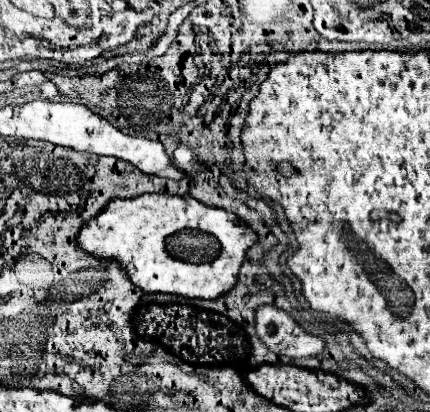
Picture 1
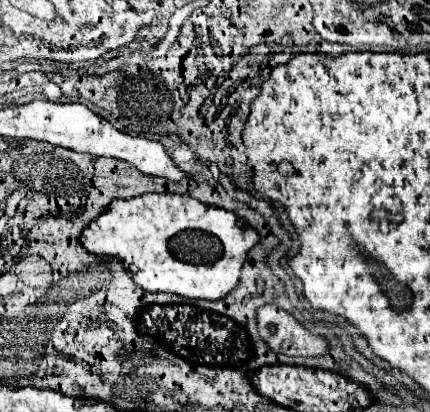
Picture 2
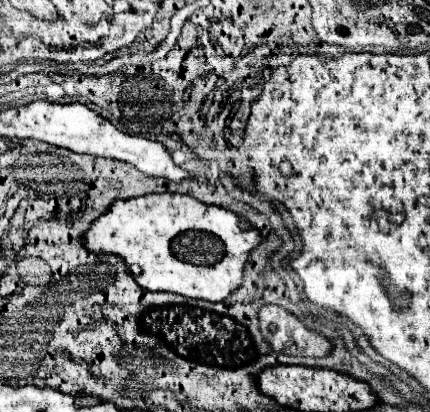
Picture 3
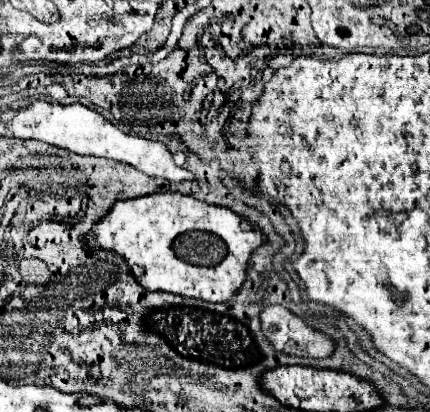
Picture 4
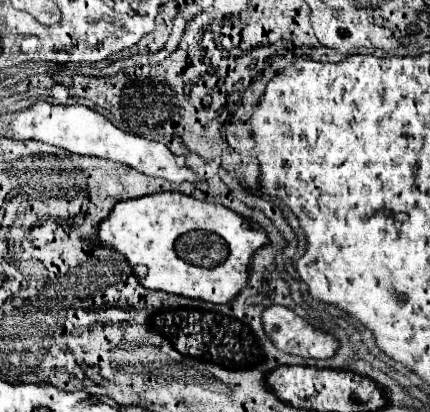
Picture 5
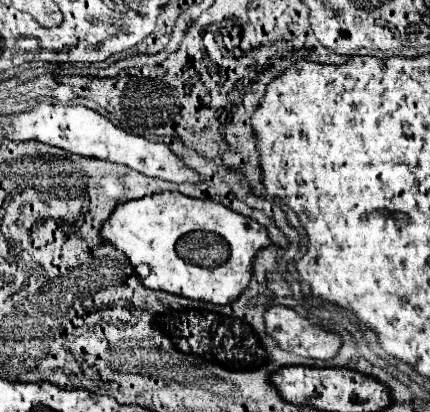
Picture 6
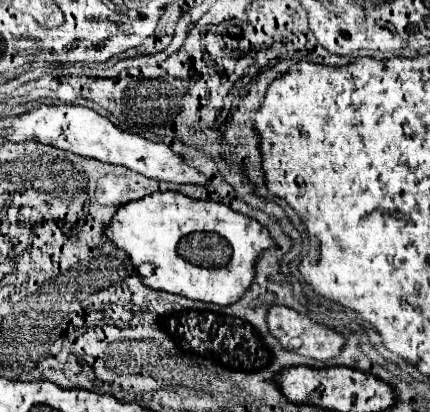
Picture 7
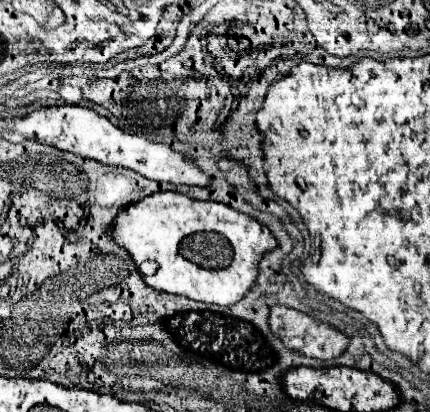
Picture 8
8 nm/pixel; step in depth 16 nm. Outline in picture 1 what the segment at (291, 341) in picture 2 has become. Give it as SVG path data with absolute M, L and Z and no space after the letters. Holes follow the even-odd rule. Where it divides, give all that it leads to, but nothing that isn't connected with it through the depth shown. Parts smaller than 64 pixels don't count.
M260 306L256 310L256 330L260 340L274 352L290 358L320 356L326 342L306 332L288 312L276 306Z

